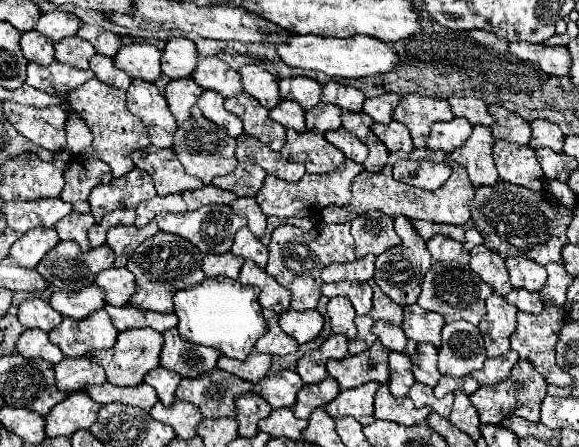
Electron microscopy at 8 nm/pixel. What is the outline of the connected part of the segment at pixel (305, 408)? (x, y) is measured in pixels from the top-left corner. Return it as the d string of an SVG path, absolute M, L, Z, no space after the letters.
M326 377L322 383L316 385L304 385L298 393L294 415L308 419L314 409L326 407L338 393L340 393L340 385L332 377Z

